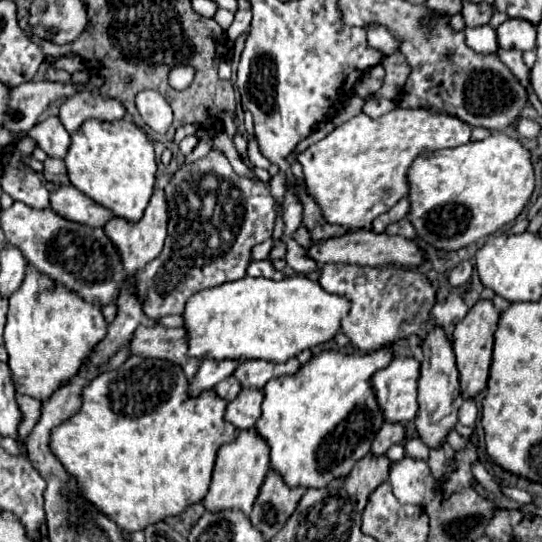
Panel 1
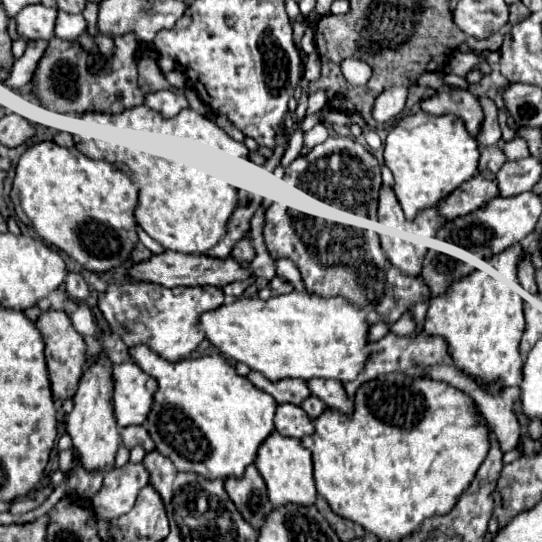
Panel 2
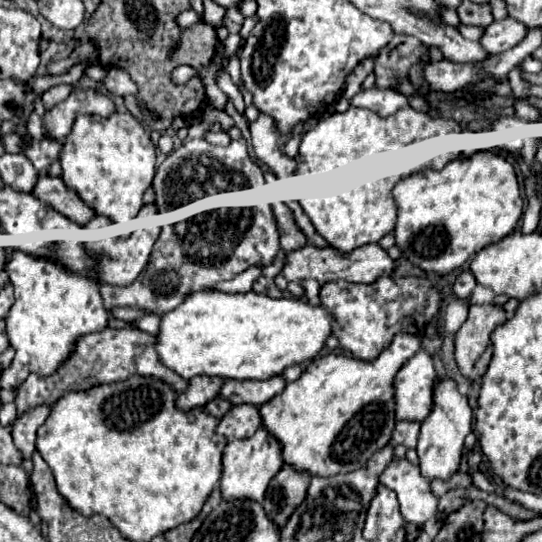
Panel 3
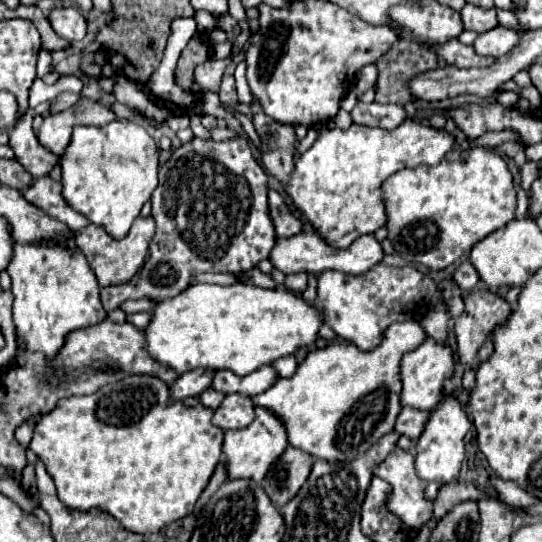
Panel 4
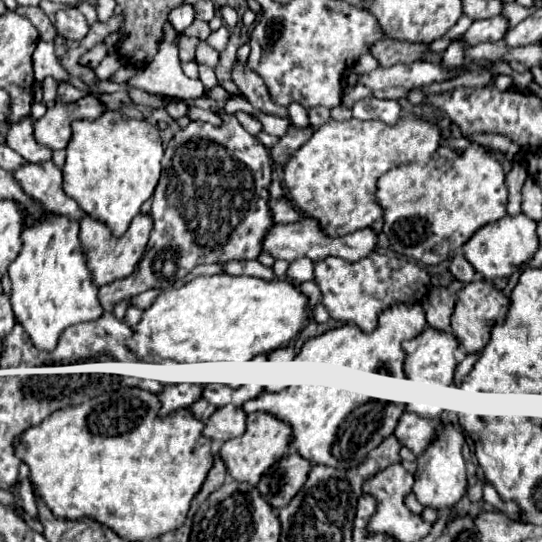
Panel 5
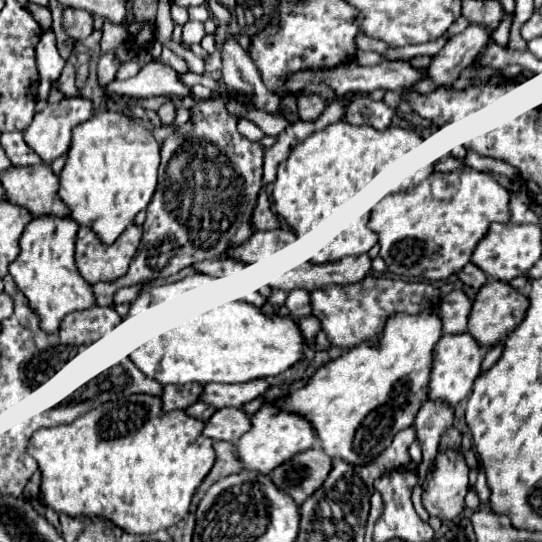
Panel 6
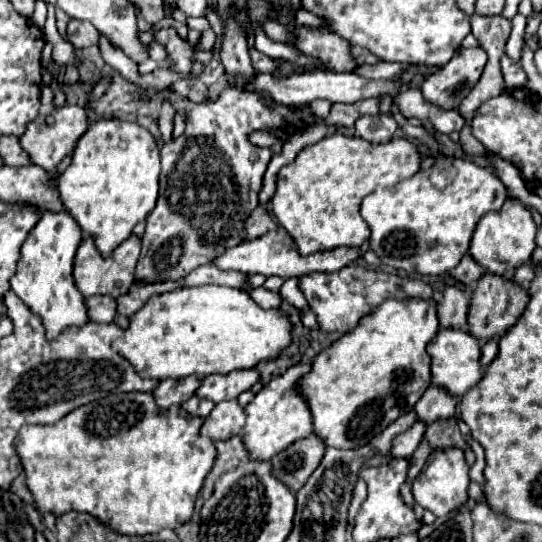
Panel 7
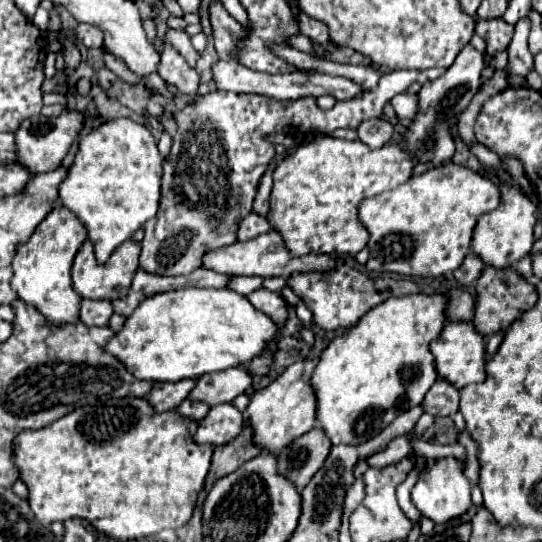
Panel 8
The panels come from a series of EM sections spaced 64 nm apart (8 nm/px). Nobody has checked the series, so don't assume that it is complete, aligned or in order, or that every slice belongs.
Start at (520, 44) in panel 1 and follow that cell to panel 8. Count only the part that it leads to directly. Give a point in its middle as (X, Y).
(430, 142)

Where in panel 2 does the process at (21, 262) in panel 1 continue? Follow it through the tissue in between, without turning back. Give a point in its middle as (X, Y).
(524, 272)

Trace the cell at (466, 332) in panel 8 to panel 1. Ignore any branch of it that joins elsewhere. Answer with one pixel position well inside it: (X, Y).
(396, 389)

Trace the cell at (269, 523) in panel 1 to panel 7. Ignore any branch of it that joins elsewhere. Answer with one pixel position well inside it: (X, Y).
(293, 466)

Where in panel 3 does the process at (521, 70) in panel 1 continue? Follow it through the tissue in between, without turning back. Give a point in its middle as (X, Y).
(520, 88)

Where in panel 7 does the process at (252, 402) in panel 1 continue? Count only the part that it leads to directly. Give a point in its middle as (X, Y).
(227, 420)

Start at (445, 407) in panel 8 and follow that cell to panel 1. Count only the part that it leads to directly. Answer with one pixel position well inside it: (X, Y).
(390, 435)

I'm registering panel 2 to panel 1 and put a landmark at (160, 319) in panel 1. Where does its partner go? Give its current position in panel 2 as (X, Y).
(378, 330)

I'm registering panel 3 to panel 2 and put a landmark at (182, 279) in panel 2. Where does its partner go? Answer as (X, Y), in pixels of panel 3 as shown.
(361, 273)

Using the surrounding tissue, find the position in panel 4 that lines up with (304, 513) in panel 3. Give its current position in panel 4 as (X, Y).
(302, 503)

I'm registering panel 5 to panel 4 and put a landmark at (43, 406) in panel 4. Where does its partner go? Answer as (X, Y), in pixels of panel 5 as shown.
(37, 411)

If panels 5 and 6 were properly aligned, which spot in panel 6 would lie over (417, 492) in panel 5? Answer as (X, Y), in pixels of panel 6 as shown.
(424, 491)

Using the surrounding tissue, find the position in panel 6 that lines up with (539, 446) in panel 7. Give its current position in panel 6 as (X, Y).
(539, 458)

